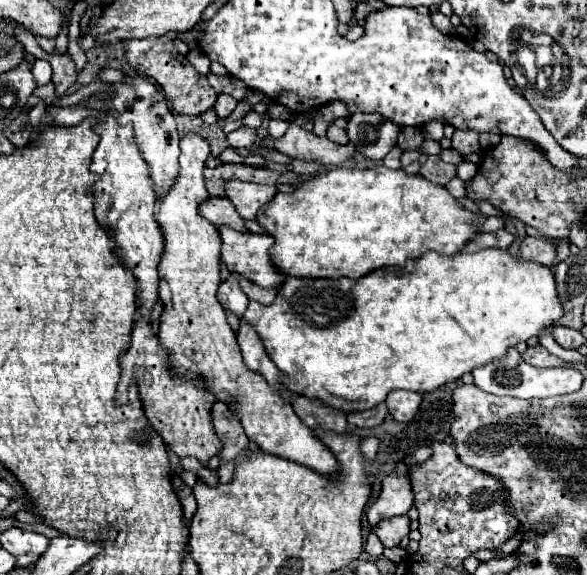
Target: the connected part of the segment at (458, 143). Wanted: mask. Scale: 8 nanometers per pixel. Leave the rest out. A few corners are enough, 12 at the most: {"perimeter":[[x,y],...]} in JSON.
{"perimeter":[[454,131],[452,149],[460,155],[480,151],[478,133]]}

